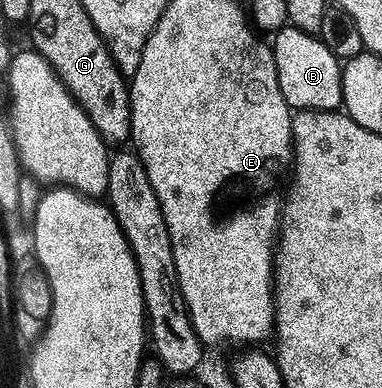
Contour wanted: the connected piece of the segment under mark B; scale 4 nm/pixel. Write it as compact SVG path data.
M292 26L273 32L272 46L280 93L292 109L298 111L337 111L342 107L343 64L317 35L309 35Z

